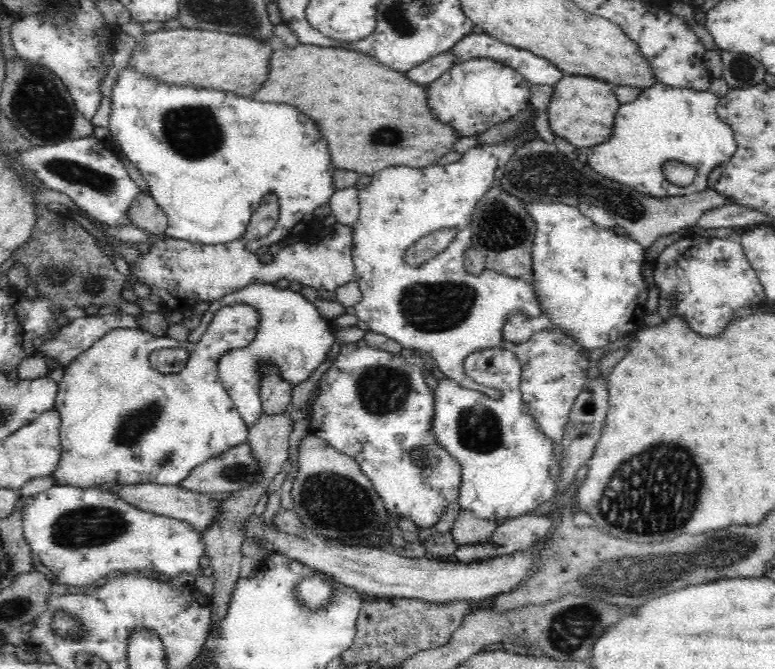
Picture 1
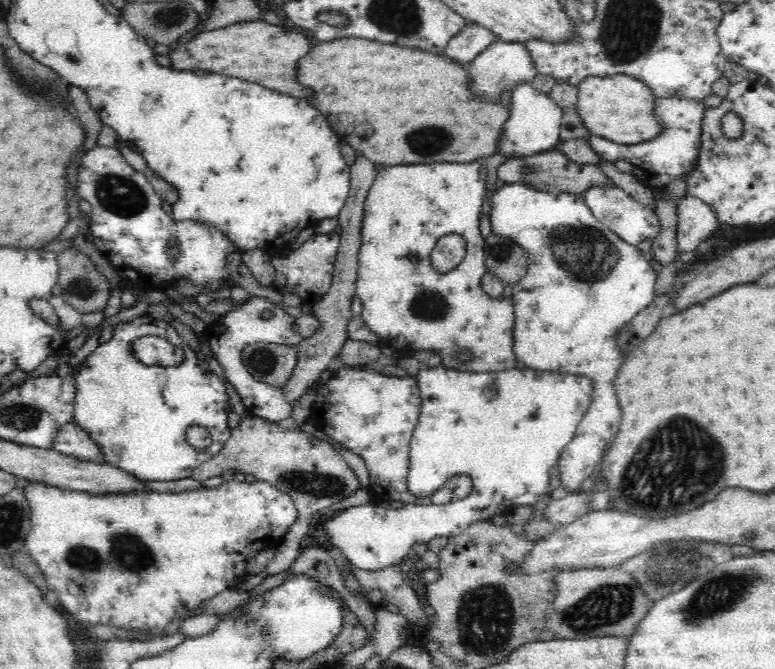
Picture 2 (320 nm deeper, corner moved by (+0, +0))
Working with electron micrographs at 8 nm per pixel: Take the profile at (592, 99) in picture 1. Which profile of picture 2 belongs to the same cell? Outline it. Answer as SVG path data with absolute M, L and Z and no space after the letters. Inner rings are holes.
M627 74L589 76L578 84L577 112L592 135L616 144L641 144L662 134L662 125L654 113L654 100L648 85Z

